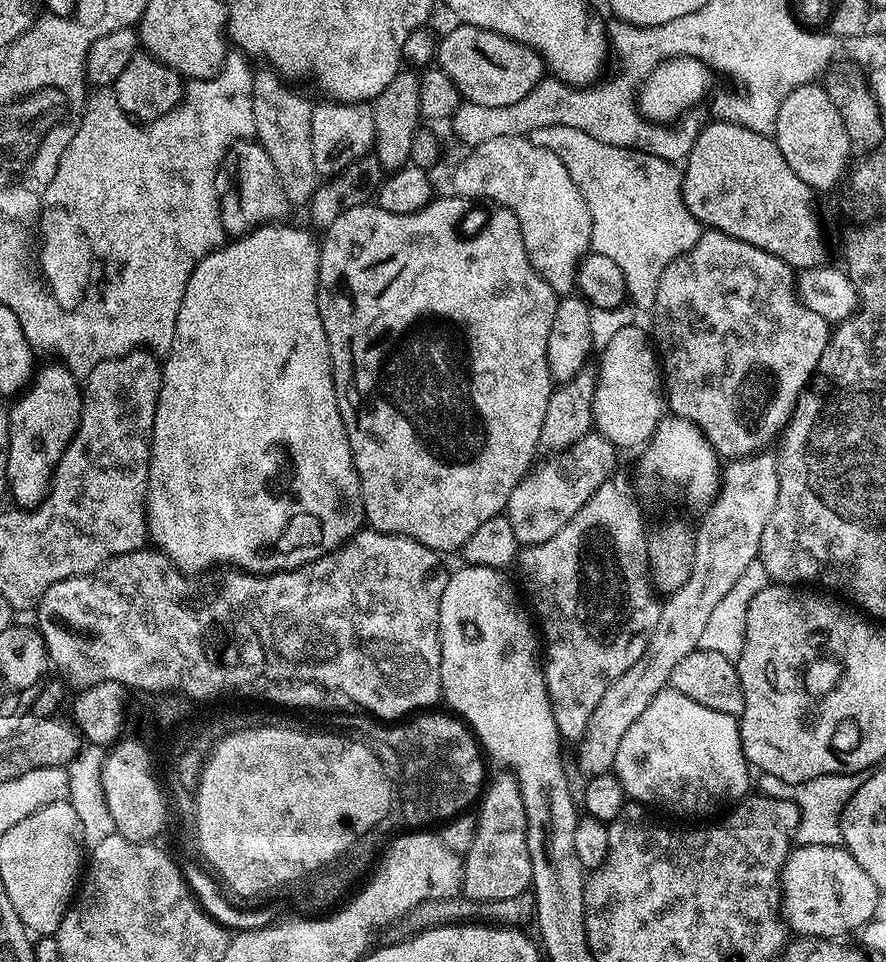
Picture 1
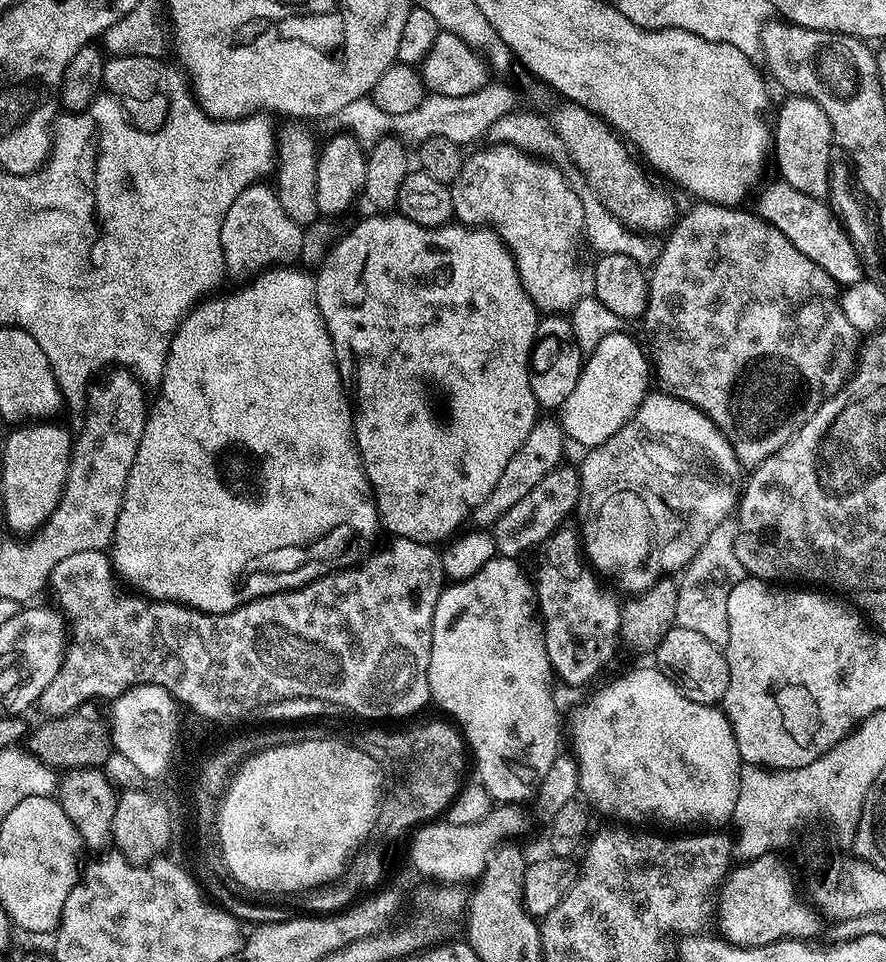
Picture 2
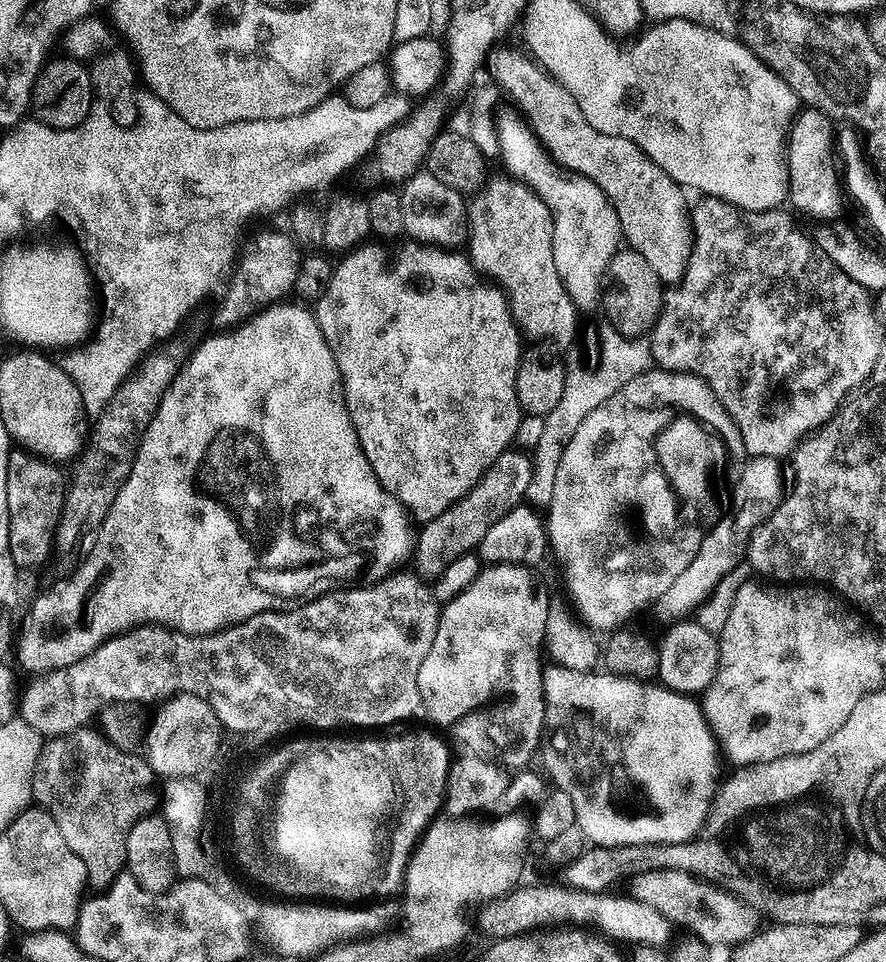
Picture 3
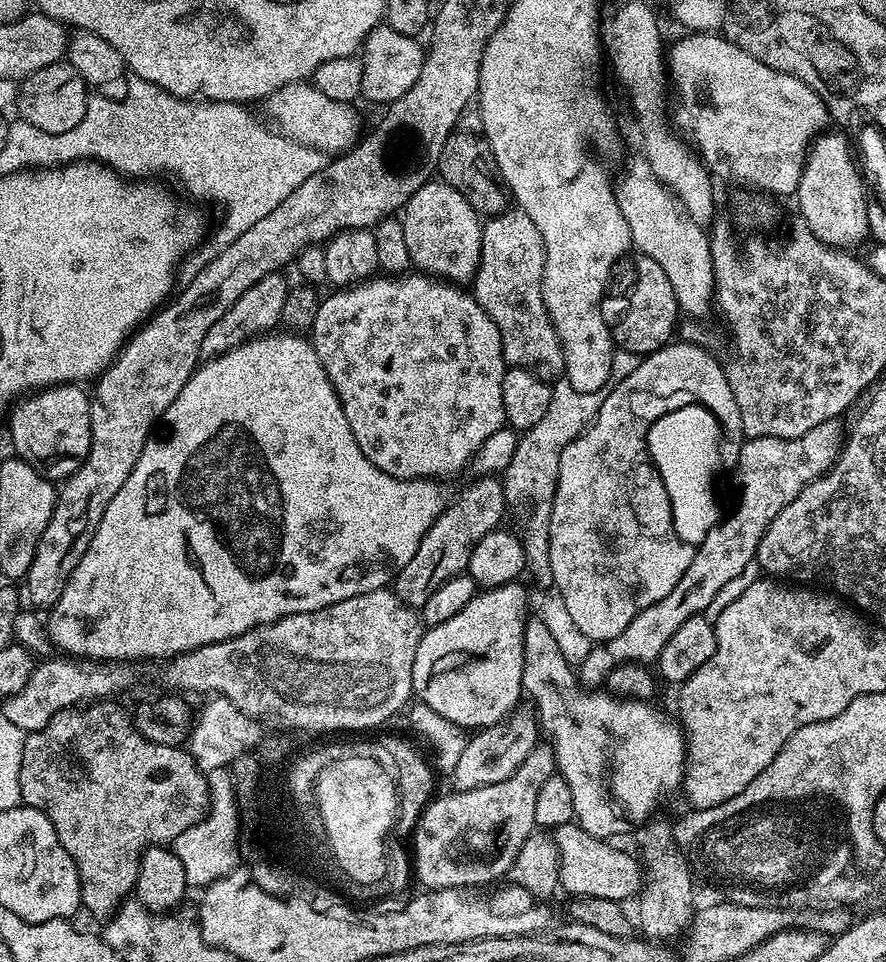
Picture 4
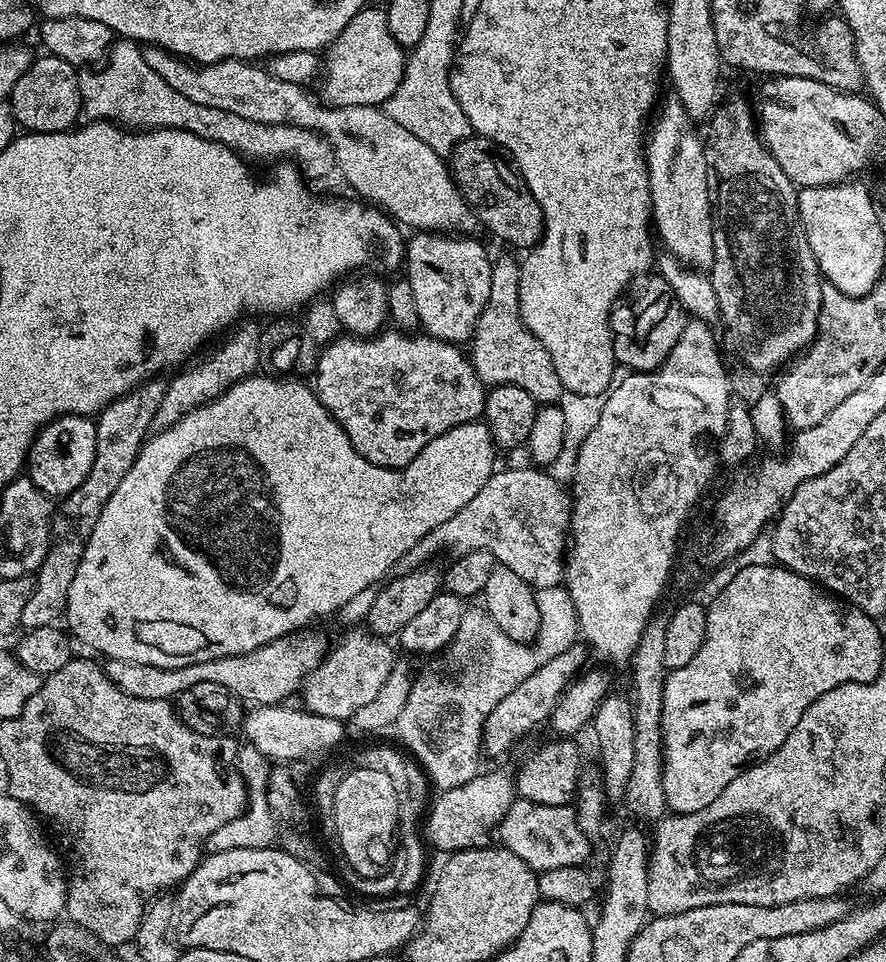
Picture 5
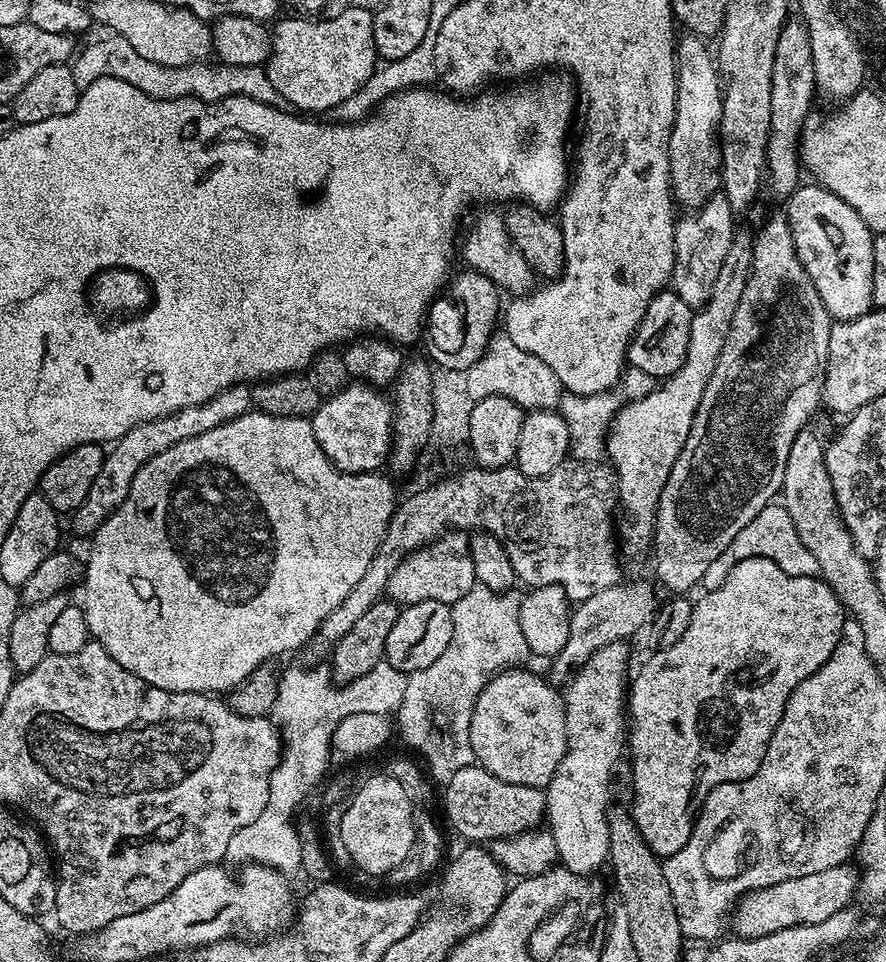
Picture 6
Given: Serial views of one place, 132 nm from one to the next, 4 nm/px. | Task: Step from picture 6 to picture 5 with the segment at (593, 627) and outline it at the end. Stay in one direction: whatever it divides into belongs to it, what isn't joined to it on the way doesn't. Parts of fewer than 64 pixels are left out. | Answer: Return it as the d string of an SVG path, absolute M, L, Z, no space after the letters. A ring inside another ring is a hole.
M577 642L552 660L548 660L534 674L530 674L524 682L521 682L516 689L511 690L510 694L506 695L506 698L503 698L502 702L495 706L493 712L486 718L483 751L487 755L489 752L492 756L500 756L511 748L512 743L519 736L526 735L531 728L538 727L543 720L545 723L551 717L561 694L587 665L586 654L588 655L587 647Z

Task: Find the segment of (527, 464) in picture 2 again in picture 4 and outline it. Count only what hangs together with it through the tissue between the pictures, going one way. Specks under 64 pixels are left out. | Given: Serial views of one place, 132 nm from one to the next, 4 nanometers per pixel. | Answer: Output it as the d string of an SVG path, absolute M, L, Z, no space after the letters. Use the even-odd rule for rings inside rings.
M481 475L476 478L473 484L466 485L457 494L456 501L453 504L451 501L445 507L443 514L432 523L430 530L426 530L418 550L414 550L414 558L410 558L410 562L406 562L406 566L402 566L402 570L396 573L394 581L396 597L409 604L412 608L423 609L426 598L430 598L430 594L434 594L434 590L438 590L438 586L442 586L442 582L461 575L467 569L470 558L474 554L474 545L482 538L486 538L486 534L490 534L501 527L503 520L500 519L504 516L504 506L506 506L506 499L503 486L495 475Z

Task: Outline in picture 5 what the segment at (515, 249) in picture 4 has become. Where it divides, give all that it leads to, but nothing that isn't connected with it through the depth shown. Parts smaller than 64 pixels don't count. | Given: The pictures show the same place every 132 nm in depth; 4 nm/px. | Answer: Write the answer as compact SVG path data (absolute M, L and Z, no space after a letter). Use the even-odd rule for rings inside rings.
M497 255L492 261L490 298L486 298L486 306L476 323L476 331L472 333L470 359L484 385L522 386L522 390L526 390L526 394L530 394L537 405L556 406L566 389L562 386L562 378L558 378L558 370L554 370L554 362L546 346L542 346L542 342L538 342L538 338L534 338L534 334L522 322L518 302L519 281L520 260Z

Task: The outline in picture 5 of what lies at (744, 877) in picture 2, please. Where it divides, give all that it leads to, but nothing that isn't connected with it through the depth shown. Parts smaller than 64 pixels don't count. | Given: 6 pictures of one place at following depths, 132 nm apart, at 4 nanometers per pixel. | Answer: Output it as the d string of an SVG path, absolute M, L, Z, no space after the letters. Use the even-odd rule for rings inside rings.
M523 798L513 799L512 805L500 819L498 836L499 832L502 847L518 854L518 858L522 858L522 862L529 864L537 874L546 870L558 870L558 866L581 867L588 856L590 836L580 829L572 804L544 806Z

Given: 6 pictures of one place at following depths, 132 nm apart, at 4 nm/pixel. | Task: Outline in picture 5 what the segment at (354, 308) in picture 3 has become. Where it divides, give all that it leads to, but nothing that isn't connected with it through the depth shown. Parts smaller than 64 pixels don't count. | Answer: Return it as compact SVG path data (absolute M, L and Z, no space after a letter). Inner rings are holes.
M381 330L374 336L365 337L341 334L329 344L323 345L319 352L320 357L315 357L314 360L315 394L322 402L322 406L326 406L328 413L336 419L338 426L342 426L342 430L346 432L346 438L350 438L350 446L354 446L354 450L358 450L358 454L362 454L362 458L366 458L366 462L374 462L374 466L405 468L407 464L414 462L414 458L427 446L428 441L446 434L454 426L468 424L471 420L480 420L484 415L486 385L478 378L469 353L459 344L451 344L427 334L409 334L395 330Z

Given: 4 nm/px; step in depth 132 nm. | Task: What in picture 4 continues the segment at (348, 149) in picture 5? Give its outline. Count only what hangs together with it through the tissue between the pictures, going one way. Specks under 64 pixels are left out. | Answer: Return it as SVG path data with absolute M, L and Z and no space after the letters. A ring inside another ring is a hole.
M308 82L287 84L282 89L269 101L269 111L283 125L283 135L289 140L325 154L343 154L356 147L362 131L360 116L352 104L334 102L334 98L326 98Z

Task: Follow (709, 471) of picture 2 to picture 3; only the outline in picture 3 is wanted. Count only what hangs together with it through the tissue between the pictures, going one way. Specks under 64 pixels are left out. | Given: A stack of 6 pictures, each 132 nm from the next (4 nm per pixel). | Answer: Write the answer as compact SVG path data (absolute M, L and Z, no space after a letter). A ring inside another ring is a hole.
M663 370L643 372L622 386L611 400L586 415L558 462L556 477L550 485L551 504L549 512L546 512L546 527L551 555L556 555L557 562L564 567L564 572L568 575L568 588L572 591L572 598L581 614L579 617L589 629L615 630L627 625L632 615L645 611L640 604L640 574L606 576L600 566L592 566L592 560L596 556L594 550L592 556L588 550L590 534L598 530L598 522L602 522L600 518L608 514L608 508L614 508L614 498L622 496L622 502L640 502L640 476L648 476L648 488L652 494L664 494L662 510L670 520L668 526L676 526L680 530L684 524L684 559L690 561L694 554L698 554L701 529L696 529L682 519L679 503L675 506L666 504L670 491L666 490L666 486L671 486L671 483L656 457L654 441L666 427L665 421L660 421L660 412L667 408L677 408L677 413L690 414L693 419L717 433L727 448L727 455L733 461L736 459L744 462L749 459L742 434L738 434L738 426L730 414L726 414L722 402L718 402L704 380L687 373ZM608 500L612 500L612 506L606 504Z

